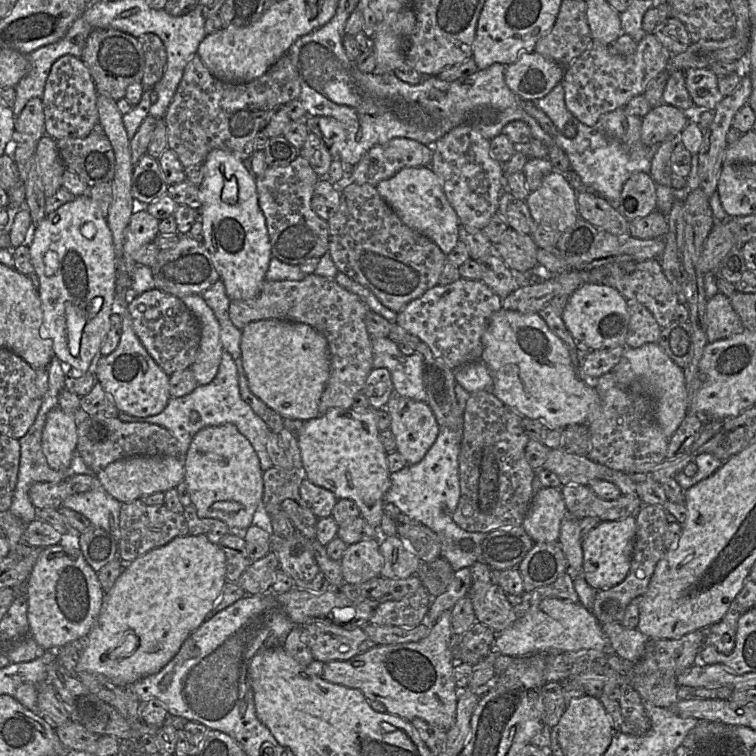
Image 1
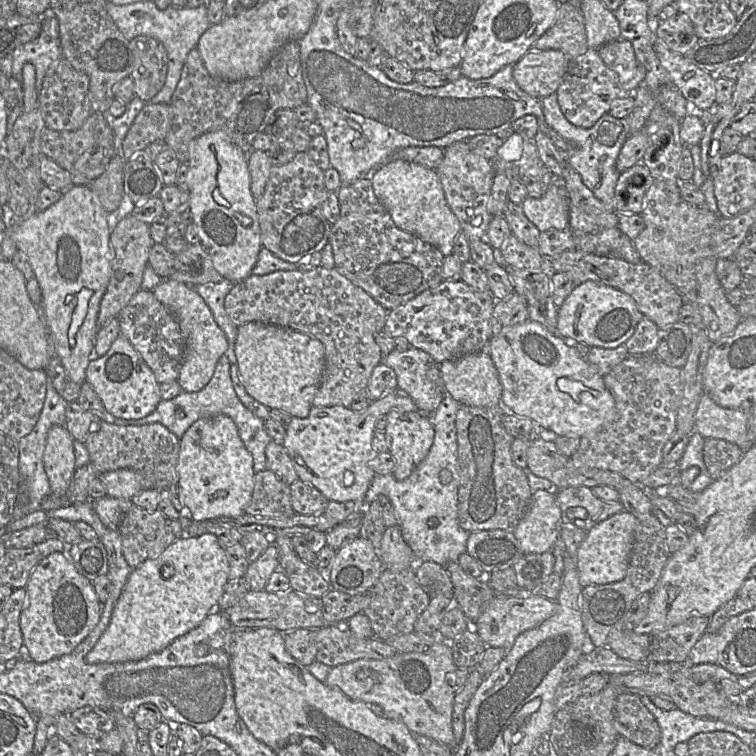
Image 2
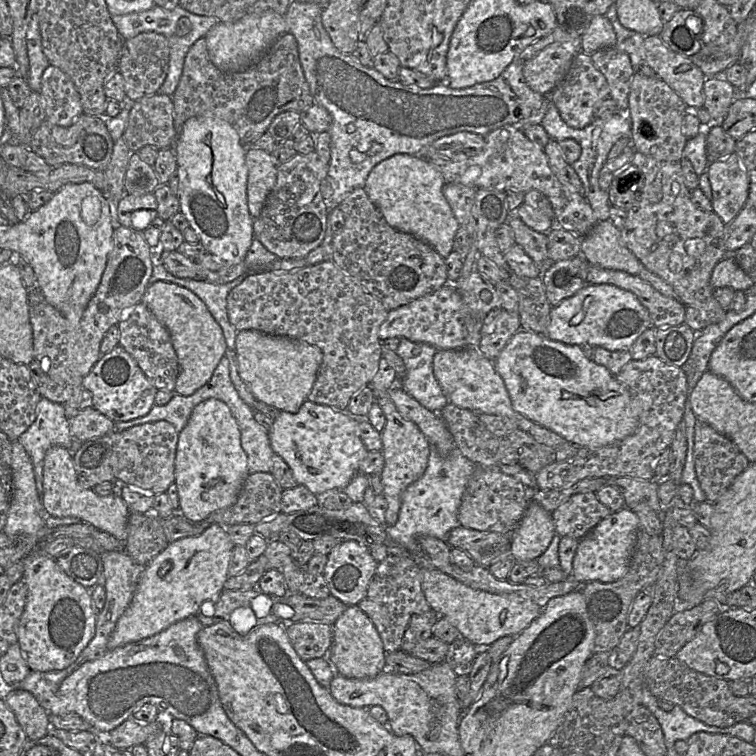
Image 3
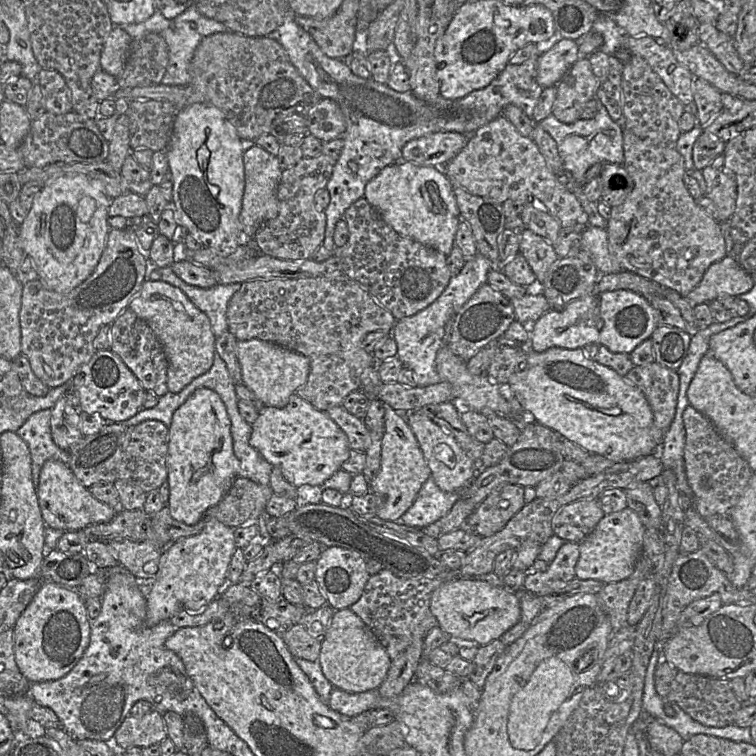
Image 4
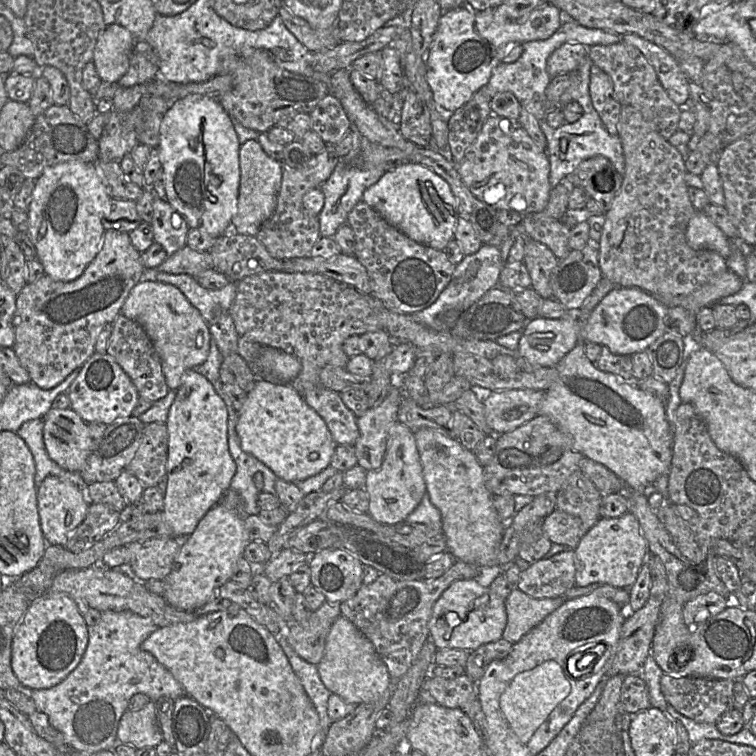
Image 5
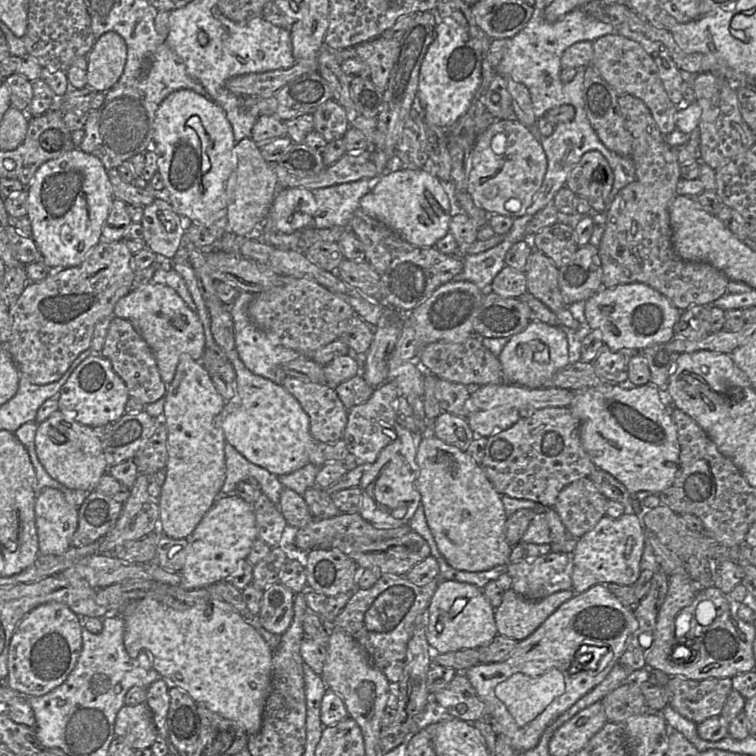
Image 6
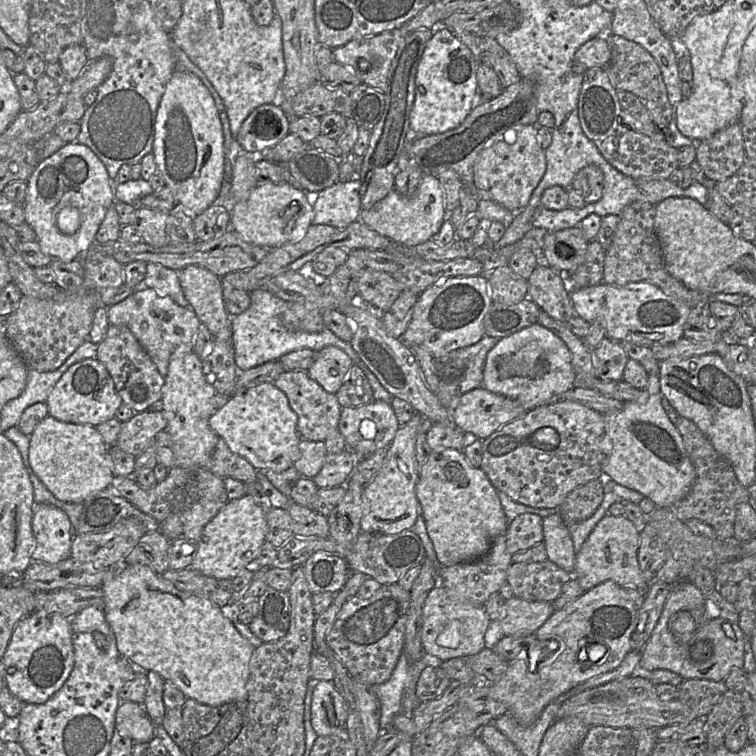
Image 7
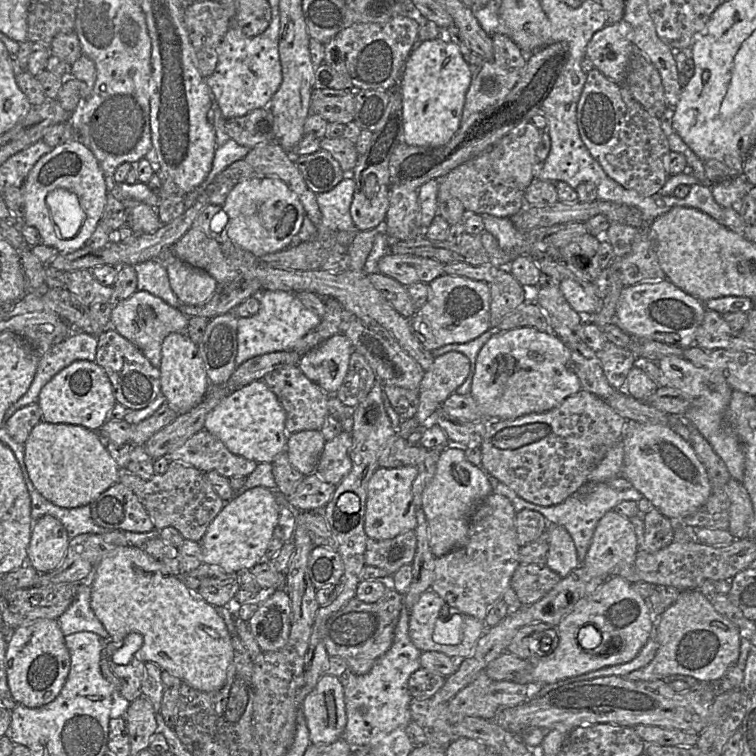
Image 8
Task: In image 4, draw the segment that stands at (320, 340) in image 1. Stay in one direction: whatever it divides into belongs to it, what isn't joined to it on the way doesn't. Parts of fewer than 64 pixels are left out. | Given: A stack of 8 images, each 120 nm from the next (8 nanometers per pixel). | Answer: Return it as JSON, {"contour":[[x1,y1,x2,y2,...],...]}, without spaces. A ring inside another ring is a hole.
{"contour":[[257,338,238,341,237,356,244,383,265,406,285,407,291,395,303,386,310,372,309,359,293,350]]}

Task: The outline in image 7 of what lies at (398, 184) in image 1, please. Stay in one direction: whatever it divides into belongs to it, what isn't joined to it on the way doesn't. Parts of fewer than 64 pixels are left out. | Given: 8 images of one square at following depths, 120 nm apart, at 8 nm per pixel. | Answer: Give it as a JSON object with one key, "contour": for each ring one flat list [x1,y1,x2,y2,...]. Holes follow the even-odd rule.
{"contour":[[423,175,411,196,392,190,369,210,361,210,359,220,380,235,398,244,415,246,432,239,444,221,444,193,435,176]]}

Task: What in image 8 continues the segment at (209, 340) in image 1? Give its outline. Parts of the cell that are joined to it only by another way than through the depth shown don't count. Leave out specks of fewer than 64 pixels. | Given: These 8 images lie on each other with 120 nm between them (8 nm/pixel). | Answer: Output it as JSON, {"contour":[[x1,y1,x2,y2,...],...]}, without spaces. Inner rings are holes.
{"contour":[[137,291,128,299,115,302,110,327,135,345,157,369,161,366,162,343,172,333,187,334,189,317,158,297,145,291]]}

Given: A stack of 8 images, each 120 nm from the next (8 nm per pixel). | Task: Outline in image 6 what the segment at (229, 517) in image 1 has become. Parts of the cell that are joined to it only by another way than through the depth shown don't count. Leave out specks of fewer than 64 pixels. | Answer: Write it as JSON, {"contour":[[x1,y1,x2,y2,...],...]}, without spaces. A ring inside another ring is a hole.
{"contour":[[181,355,175,376,167,386,161,419,168,432,168,460,166,479,157,499,160,509,158,531,169,538,188,539,213,507,224,485,226,439,215,419,225,403,205,367,189,355]]}

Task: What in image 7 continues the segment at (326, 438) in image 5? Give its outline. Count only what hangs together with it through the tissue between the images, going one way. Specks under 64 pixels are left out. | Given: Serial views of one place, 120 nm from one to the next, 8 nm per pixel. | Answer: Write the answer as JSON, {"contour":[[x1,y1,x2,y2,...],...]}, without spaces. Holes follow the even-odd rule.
{"contour":[[187,266,178,272,180,286,190,308,204,324,214,339,232,341,231,316,228,314,222,293,221,277,198,266],[271,382,238,389,228,402,209,418,210,428,226,442,233,453,244,457,257,470,274,472,287,470,299,458,301,436,297,429,297,423,298,416,290,407,287,396]]}

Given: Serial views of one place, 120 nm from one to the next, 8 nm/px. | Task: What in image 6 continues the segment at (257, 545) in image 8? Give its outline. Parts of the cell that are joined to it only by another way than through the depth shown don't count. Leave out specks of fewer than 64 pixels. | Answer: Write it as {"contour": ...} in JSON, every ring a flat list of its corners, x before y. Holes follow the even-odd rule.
{"contour":[[226,496,215,501,187,539,187,555,180,572,181,587,195,590,228,581,240,563,247,560,258,539,256,513,252,505,240,496]]}

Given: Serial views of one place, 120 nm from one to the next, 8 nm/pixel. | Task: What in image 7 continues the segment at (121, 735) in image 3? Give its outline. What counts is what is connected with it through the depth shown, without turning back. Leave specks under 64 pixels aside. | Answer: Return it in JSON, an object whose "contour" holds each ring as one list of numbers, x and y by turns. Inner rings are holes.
{"contour":[[121,702,115,718,115,730,134,743,149,743,156,737,156,726,147,716,143,705]]}

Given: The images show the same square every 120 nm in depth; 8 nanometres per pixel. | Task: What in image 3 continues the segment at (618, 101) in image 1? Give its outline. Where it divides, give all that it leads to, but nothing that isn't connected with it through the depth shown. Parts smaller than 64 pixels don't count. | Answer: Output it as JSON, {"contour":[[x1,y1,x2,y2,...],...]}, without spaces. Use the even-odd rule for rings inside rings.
{"contour":[[578,52,565,77,549,96,561,119,569,127,582,129,595,119,595,106,609,97,609,86,605,76,594,66,591,56,584,52]]}

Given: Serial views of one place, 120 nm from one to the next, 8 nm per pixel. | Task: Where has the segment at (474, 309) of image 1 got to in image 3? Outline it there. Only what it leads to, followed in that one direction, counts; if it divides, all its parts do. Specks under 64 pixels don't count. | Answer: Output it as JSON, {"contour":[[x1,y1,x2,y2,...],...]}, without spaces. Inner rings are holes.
{"contour":[[444,285,433,293,389,311,386,320,379,328,378,337,381,342,389,338,405,338,415,343,429,344,437,350,467,348,461,293,454,285]]}

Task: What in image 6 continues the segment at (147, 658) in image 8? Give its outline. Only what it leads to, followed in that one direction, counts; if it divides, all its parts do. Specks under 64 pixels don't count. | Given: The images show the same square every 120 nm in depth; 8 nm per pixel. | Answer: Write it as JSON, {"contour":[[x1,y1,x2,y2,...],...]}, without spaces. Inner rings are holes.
{"contour":[[145,597,126,604,120,615,125,622,124,646,131,658,137,659,141,652,150,651,153,655,152,669,170,688,182,689,198,705,236,721,248,735,260,731,265,702,271,689,273,649,233,605,223,600,213,600,197,603,185,610,176,610,151,597]]}

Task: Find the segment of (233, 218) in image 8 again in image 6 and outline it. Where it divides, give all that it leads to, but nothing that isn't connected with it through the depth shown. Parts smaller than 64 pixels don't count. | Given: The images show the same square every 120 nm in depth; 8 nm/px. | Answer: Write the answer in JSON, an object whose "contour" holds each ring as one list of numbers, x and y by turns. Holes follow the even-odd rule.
{"contour":[[305,188,280,189,263,224,281,233,292,234,312,226,316,210,313,191]]}

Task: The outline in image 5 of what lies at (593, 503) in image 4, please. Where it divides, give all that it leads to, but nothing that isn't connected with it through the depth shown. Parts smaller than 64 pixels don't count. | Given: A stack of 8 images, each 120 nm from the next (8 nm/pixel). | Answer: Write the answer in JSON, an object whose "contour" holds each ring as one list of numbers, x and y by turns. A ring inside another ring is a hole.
{"contour":[[558,509,543,519,542,529,553,544,565,545,570,549,574,549,588,531,579,518]]}

